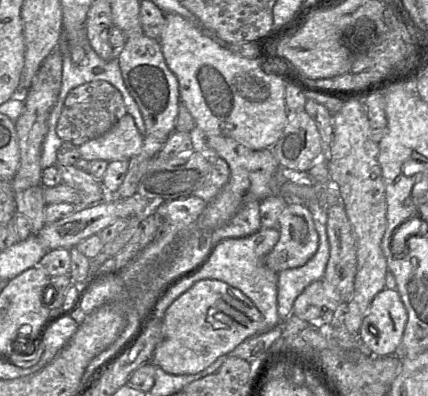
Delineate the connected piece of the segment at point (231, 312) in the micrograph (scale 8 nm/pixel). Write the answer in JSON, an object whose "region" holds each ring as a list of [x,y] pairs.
{"region":[[[201,279],[167,309],[162,340],[154,352],[153,362],[171,375],[197,374],[247,338],[270,329],[255,304],[239,289],[221,280]]]}

